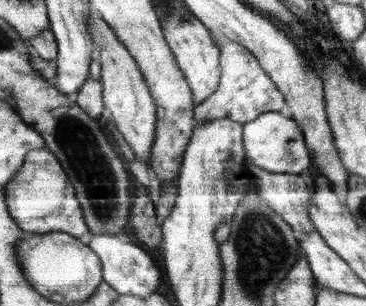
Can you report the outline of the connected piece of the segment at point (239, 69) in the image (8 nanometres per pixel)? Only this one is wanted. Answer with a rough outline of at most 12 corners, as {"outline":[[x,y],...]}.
{"outline":[[220,49],[220,84],[196,105],[194,130],[224,119],[243,126],[280,111],[284,95],[250,51]]}

